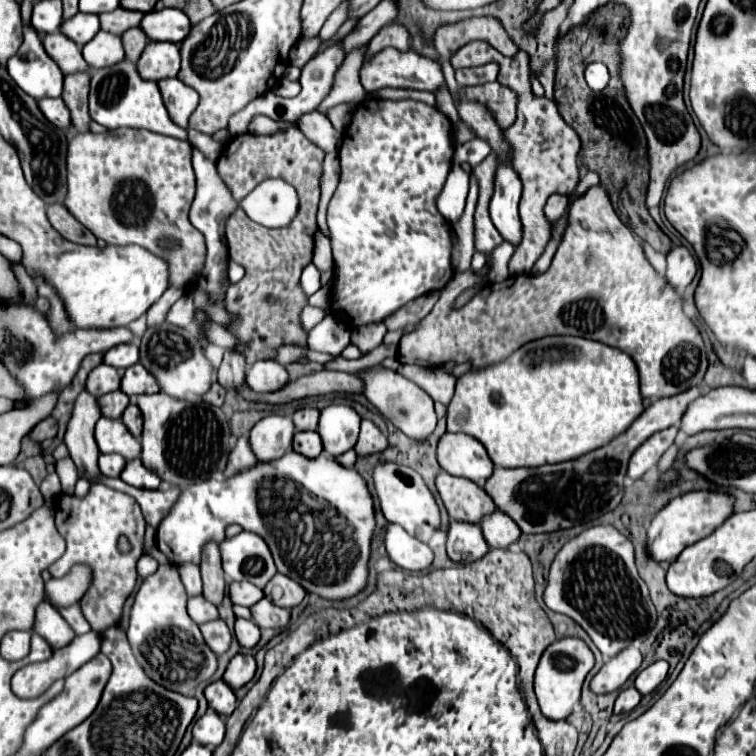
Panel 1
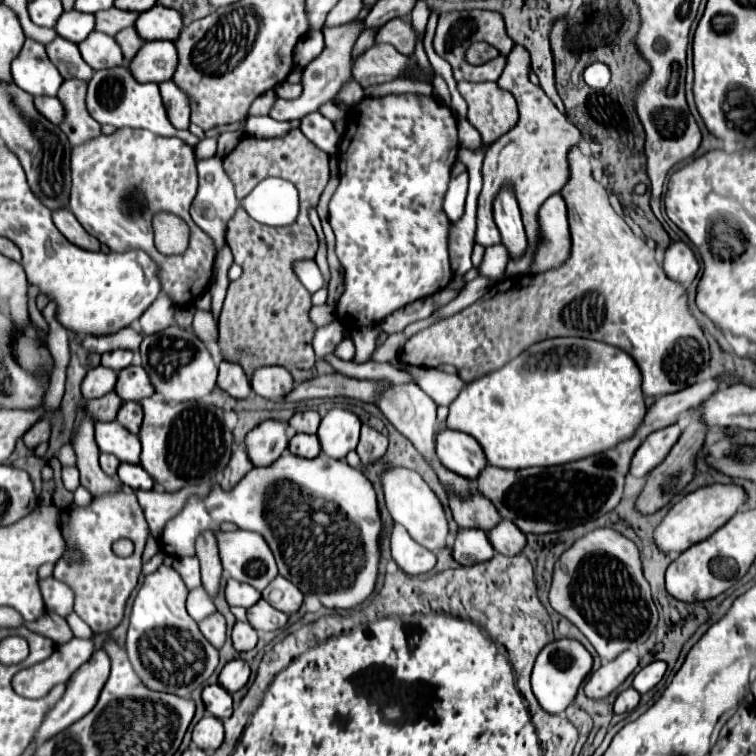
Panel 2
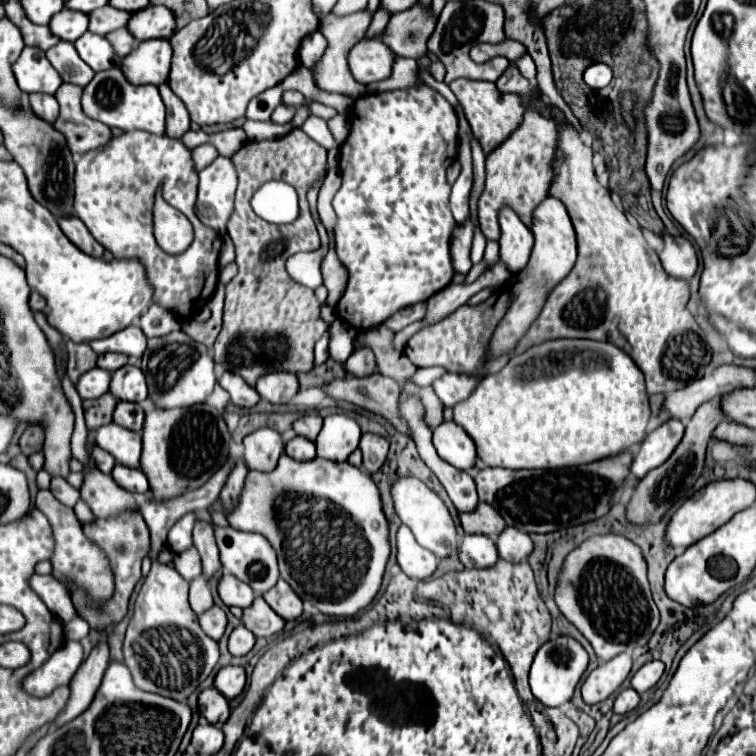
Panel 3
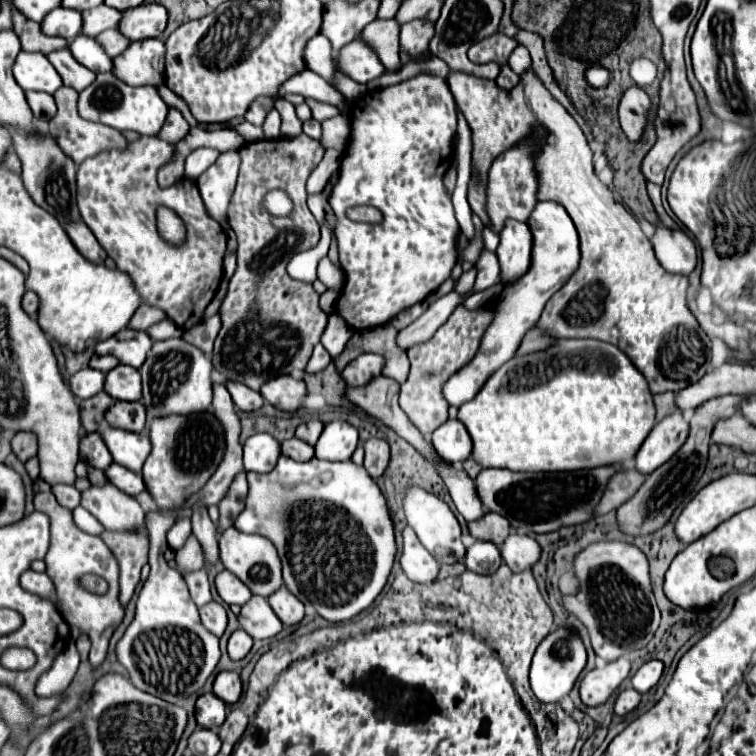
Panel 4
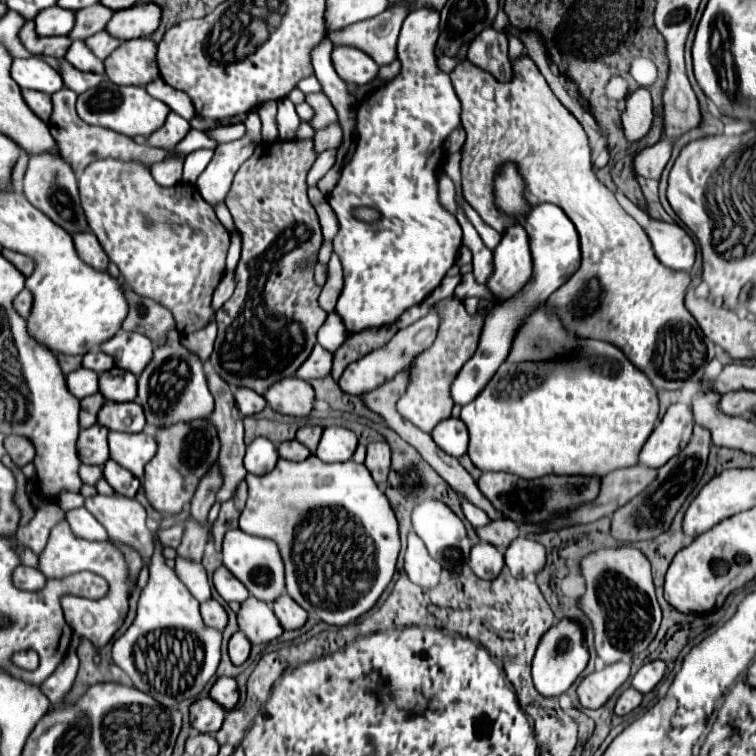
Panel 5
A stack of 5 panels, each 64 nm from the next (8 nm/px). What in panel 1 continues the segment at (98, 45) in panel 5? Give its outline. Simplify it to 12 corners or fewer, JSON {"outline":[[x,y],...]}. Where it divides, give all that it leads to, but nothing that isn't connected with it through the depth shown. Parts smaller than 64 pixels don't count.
{"outline":[[142,28],[122,34],[126,60],[134,64],[150,42]]}

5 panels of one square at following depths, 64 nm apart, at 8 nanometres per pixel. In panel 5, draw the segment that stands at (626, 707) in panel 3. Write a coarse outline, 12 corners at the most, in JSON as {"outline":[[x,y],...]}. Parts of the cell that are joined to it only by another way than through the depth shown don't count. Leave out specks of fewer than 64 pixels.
{"outline":[[634,688],[620,694],[616,714],[624,716],[642,702],[642,694]]}

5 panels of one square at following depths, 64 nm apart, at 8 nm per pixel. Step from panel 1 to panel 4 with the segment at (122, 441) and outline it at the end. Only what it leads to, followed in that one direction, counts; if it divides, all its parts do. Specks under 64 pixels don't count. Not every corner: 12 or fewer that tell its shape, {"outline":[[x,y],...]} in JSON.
{"outline":[[104,426],[100,436],[116,464],[142,472],[150,454],[144,432]]}

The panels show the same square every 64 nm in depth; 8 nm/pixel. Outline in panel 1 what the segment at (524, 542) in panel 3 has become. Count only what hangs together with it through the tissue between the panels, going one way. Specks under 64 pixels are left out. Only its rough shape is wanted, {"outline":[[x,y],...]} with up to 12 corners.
{"outline":[[502,510],[482,516],[490,548],[506,548],[522,534]]}

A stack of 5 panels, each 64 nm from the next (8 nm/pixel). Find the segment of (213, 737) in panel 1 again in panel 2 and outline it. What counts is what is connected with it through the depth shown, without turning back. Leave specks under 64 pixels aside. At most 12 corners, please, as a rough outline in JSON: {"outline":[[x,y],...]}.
{"outline":[[210,712],[194,726],[192,742],[206,754],[220,748],[224,726]]}

